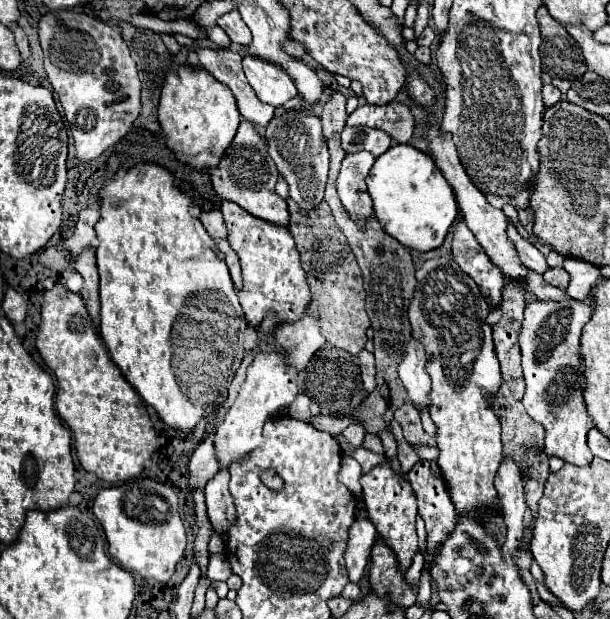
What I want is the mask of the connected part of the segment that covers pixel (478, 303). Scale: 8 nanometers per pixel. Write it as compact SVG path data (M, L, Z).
M442 254L438 258L430 258L416 270L416 290L412 304L408 308L408 320L412 324L412 336L424 346L426 352L426 372L432 378L432 392L430 392L430 416L438 428L438 464L446 478L452 502L456 506L458 516L476 514L486 506L496 506L496 488L494 478L502 462L502 440L500 440L500 422L492 408L492 396L500 390L502 376L500 376L500 362L496 360L494 340L492 340L492 326L486 322L490 312L484 296L480 296L480 288L470 276L460 272L452 254Z

